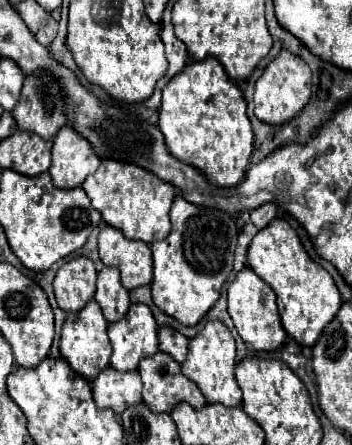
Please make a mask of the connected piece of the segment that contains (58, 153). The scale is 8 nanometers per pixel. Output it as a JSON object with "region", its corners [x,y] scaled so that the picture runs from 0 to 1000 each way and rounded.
{"region":[[[190,279],[162,297],[145,342],[151,360],[139,391],[162,422],[230,418],[236,404],[287,369],[287,355],[270,346],[253,315]]]}

